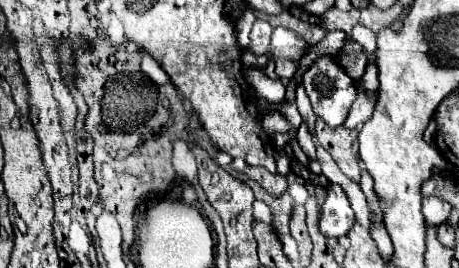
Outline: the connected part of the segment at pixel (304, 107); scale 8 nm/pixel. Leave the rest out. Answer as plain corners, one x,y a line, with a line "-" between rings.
297,81
297,87
295,87
295,91
297,91
297,99
295,99
295,103
297,103
297,107
299,107
299,113
301,113
301,117
307,121
307,125
309,125
309,129
311,129
311,133
313,133
313,125
315,125
315,113
313,113
313,109
311,109
311,103
309,103
309,99
307,99
307,93
303,91
303,85

